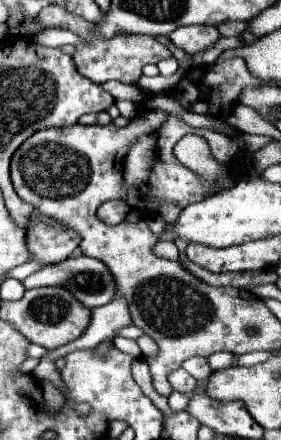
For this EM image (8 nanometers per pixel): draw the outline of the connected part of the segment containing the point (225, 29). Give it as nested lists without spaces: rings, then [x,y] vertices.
[[[225,21],[219,25],[219,31],[223,37],[235,37],[235,35],[241,35],[247,27],[249,27],[251,21]]]

